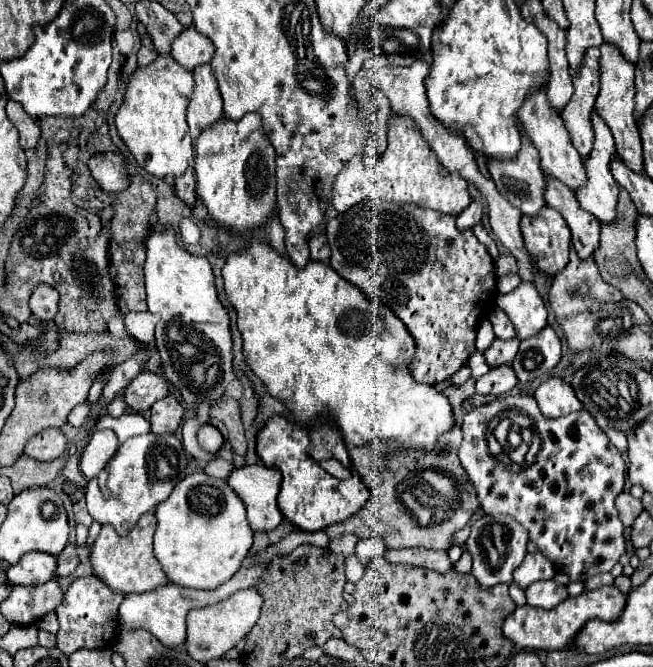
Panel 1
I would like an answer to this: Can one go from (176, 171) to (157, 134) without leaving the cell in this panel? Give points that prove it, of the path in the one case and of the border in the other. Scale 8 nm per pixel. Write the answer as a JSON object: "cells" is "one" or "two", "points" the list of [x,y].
{"cells":"one","points":[[176,165]]}

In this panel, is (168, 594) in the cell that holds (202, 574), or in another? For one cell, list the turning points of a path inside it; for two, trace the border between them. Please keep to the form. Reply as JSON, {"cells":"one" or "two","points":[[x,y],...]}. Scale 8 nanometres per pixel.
{"cells":"two","points":[[168,581],[190,589],[214,590],[220,588],[220,585],[223,585],[226,581],[231,580],[241,568]]}

